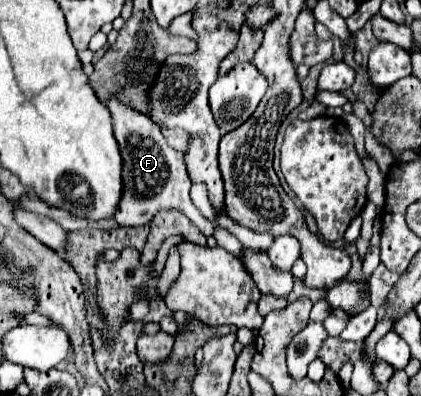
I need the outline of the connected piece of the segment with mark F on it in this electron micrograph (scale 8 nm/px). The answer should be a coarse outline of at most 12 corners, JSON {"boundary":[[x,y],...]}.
{"boundary":[[116,96],[114,136],[124,160],[120,226],[180,210],[210,236],[190,200],[182,152],[146,114]]}

